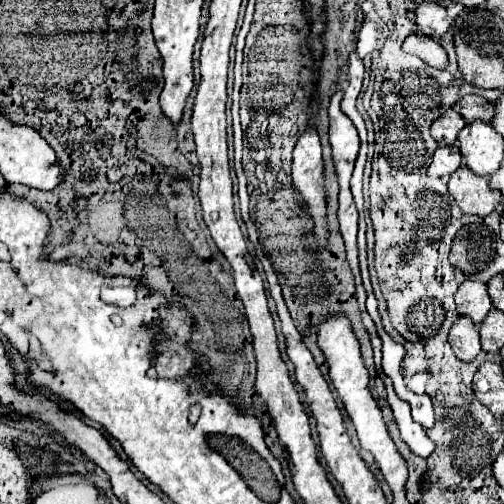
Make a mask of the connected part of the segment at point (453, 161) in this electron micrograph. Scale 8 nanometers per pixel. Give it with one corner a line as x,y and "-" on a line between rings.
457,142
451,144
451,146
437,146
433,160
427,168
427,174
445,178
445,176
451,176
461,164
463,164
463,156
459,154

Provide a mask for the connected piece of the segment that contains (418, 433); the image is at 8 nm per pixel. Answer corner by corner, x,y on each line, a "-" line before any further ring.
387,380
387,402
395,414
395,420
397,420
397,426
399,426
399,432
401,432
401,438
409,444
411,452
421,456
421,458
427,458
431,456
431,452
435,450
435,442
429,440
427,436
427,430
417,424
413,418
411,418
411,408
407,406
407,402
403,402
395,390
393,390
393,384
391,380

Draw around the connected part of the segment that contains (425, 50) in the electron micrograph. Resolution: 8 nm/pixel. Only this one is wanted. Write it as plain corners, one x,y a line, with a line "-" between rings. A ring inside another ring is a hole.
409,34
403,42
403,50
419,56
433,68
447,68
447,54
439,42
427,38
425,34

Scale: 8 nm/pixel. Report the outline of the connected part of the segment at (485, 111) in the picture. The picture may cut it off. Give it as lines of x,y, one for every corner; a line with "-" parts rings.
473,94
465,96
455,106
457,106
459,114
465,118
465,122
475,122
475,120
491,122
491,118
495,116
495,104
481,96
473,96

